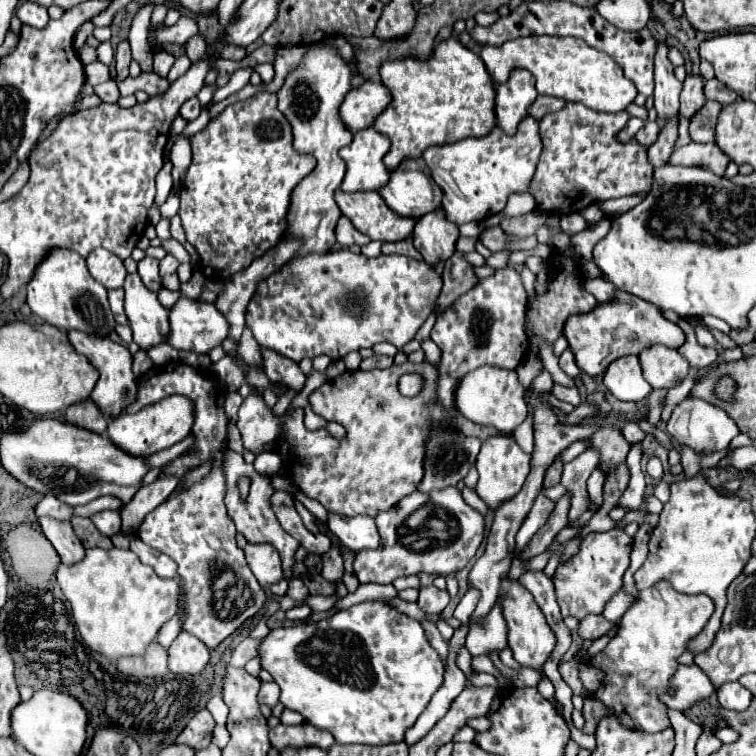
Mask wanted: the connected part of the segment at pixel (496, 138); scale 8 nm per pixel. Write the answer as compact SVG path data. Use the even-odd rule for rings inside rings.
M524 117L514 135L502 133L494 127L484 137L470 137L458 143L434 145L422 155L434 181L442 189L442 207L450 221L462 225L466 221L480 221L488 215L500 213L506 207L510 193L526 191L534 169L542 153L542 141L538 133L538 121L534 117Z

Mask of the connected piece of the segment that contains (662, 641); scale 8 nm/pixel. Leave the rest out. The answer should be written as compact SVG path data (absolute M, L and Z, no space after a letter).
M658 581L650 589L640 591L636 603L622 615L616 635L602 653L594 655L590 661L584 659L584 649L576 653L588 697L600 699L624 725L632 729L656 733L670 727L664 713L666 707L658 701L658 693L668 691L668 681L678 667L676 657L686 651L686 643L702 631L712 613L714 603L710 597L686 597L674 591L668 581Z

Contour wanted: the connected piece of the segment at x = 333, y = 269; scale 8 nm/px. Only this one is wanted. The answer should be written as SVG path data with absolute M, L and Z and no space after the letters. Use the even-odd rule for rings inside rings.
M348 249L328 251L322 255L312 253L290 261L258 285L252 301L248 303L246 327L252 331L260 347L272 349L294 363L320 355L328 355L332 361L338 361L350 351L370 349L382 341L402 349L416 337L426 317L434 311L440 291L442 277L428 263L404 255L378 255L370 259Z

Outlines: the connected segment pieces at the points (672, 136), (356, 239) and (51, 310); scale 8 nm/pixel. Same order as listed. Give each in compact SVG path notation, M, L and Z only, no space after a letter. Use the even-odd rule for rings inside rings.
M674 117L662 129L658 139L648 147L647 156L654 167L662 167L668 163L668 157L674 151L674 143L676 143L676 127L678 127L678 119Z
M340 217L338 225L336 225L336 241L342 247L350 247L350 245L366 245L370 239L366 235L362 235L358 229L354 229L354 225L350 225L350 221L346 217Z
M54 249L54 253L38 265L38 275L34 275L34 281L28 285L28 305L42 321L62 331L82 331L96 337L108 337L116 329L106 287L90 277L86 261L70 249Z

